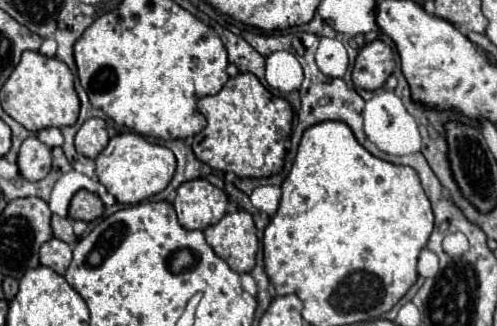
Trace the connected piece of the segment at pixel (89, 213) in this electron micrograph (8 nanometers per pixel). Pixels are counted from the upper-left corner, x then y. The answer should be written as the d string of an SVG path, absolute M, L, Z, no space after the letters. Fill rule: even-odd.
M79 190L69 206L69 218L73 220L83 220L83 222L93 222L95 218L99 218L103 214L105 206L101 202L99 196L87 192L87 190Z

